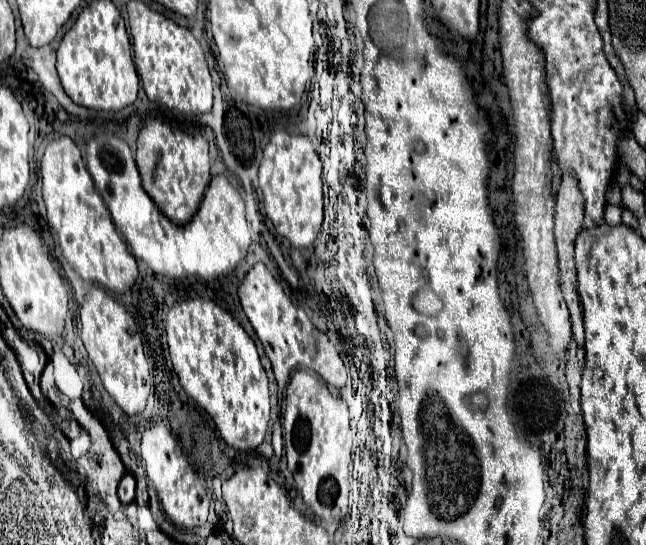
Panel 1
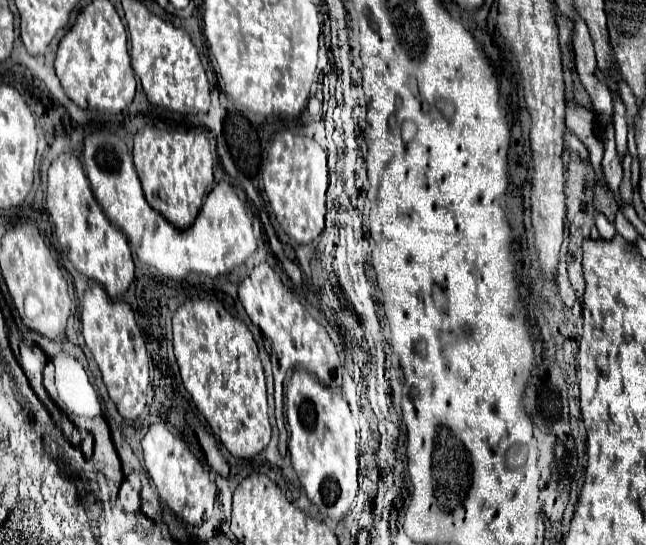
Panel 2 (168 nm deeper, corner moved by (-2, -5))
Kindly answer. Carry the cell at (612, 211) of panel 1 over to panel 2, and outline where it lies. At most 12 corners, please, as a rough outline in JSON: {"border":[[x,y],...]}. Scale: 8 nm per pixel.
{"border":[[601,213],[595,223],[603,239],[613,239],[615,227]]}

